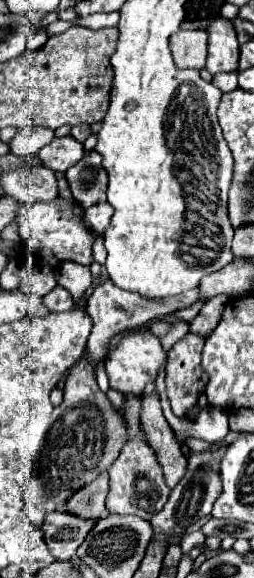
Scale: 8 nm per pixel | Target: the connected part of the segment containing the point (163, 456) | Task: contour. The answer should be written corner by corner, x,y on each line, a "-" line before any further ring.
148,383
148,387
144,387
140,401
142,401
140,421
144,425
144,433
150,439
152,449
156,451
168,487
176,487
176,483
184,477
188,461
182,455
168,421
162,415
162,407
154,383

